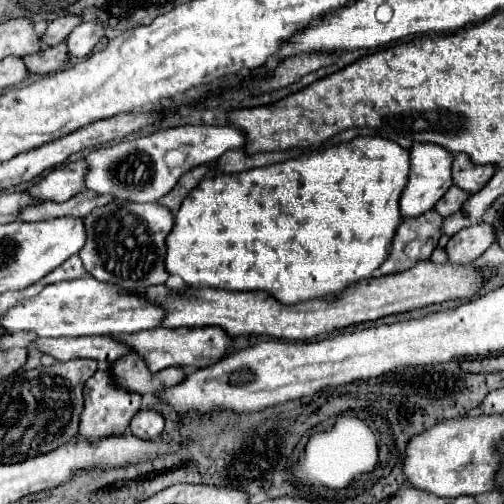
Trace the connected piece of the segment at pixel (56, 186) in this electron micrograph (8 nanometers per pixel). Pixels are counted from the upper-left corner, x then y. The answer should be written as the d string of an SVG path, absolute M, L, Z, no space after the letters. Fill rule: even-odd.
M66 162L60 168L54 168L38 184L26 190L28 196L42 202L66 202L74 194L82 192L82 178L86 174L84 162Z

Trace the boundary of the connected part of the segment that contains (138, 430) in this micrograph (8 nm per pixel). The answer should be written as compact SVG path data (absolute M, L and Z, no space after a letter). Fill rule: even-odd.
M138 410L130 422L130 430L138 438L154 440L164 430L164 418L158 410Z

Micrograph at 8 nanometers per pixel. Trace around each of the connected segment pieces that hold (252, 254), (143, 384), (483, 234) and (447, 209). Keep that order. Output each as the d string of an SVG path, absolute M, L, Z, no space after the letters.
M358 136L350 142L336 144L330 148L324 148L320 152L302 154L298 158L290 158L272 166L252 168L238 174L228 176L206 176L182 202L174 228L166 238L166 272L180 276L188 286L212 286L212 288L224 288L224 290L262 290L270 292L278 302L282 304L294 304L304 302L310 298L320 298L326 294L336 294L338 290L344 290L348 284L368 278L372 270L376 270L386 260L386 250L390 248L390 242L396 234L398 224L402 222L400 210L398 210L398 198L400 190L406 186L408 170L410 170L410 154L402 146L398 146L392 140L378 138L378 136Z
M124 354L122 358L118 358L110 366L110 372L114 376L116 386L138 394L166 390L184 380L182 368L166 368L162 372L152 374L150 370L146 370L146 364L136 354Z
M482 222L478 226L462 228L446 244L446 254L450 264L472 264L484 250L494 244L494 230L490 224Z
M450 186L450 190L438 200L438 204L434 206L434 210L442 216L442 218L448 218L452 216L458 208L462 208L462 204L466 202L470 194L466 194L464 190L458 190L456 186Z

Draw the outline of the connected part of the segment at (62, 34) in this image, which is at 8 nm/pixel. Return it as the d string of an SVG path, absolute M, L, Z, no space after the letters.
M68 14L68 16L56 18L54 22L48 24L46 34L42 36L42 44L44 44L44 46L56 46L56 44L62 42L78 24L82 24L82 16L78 16L78 14Z

